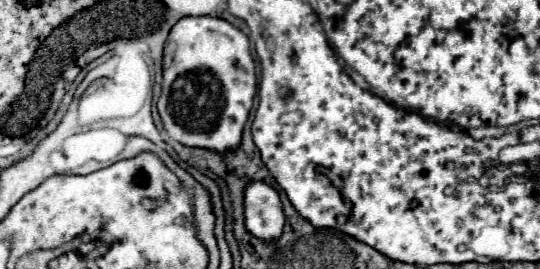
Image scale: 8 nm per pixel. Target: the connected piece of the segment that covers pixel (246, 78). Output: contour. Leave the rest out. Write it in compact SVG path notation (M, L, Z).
M184 17L180 19L164 45L164 81L158 99L158 113L168 135L188 147L212 151L236 149L256 95L256 65L250 55L248 37L232 23L218 17Z

